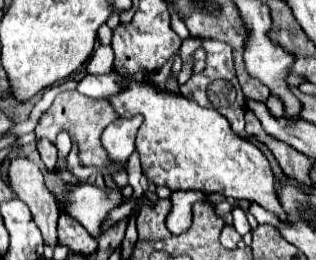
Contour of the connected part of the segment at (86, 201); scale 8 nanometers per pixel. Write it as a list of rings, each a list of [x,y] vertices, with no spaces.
[[[76,184],[66,192],[66,198],[62,200],[62,212],[70,218],[78,220],[92,238],[100,238],[102,226],[116,206],[120,206],[124,200],[122,188],[98,188],[94,184]]]

